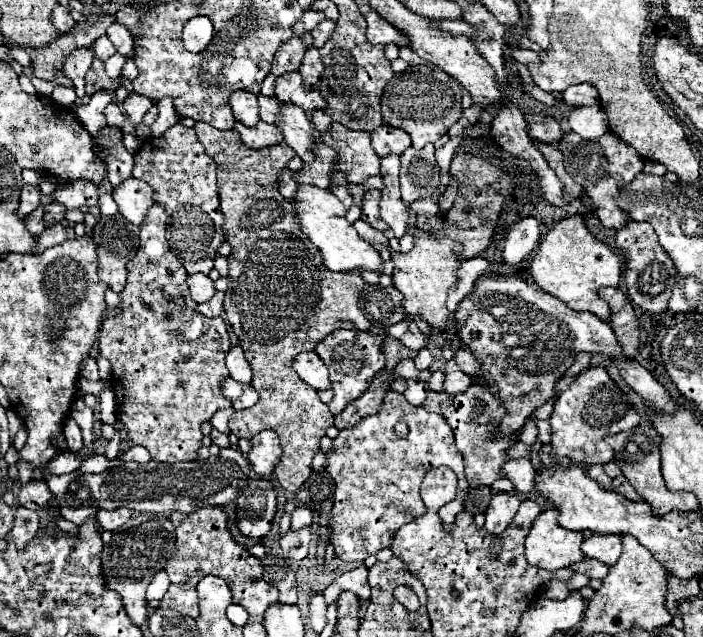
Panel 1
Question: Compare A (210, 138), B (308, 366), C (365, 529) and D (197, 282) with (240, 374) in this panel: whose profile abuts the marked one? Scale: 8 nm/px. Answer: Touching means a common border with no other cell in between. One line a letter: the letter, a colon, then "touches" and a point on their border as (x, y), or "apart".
A: touches (248, 362)
B: apart
C: apart
D: apart

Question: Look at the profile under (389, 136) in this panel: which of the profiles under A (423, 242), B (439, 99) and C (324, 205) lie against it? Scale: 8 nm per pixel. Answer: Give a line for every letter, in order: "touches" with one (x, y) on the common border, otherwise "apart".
A: apart
B: touches (401, 129)
C: apart

